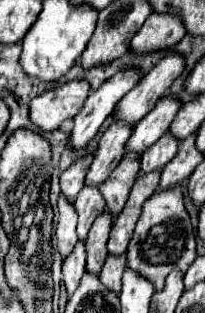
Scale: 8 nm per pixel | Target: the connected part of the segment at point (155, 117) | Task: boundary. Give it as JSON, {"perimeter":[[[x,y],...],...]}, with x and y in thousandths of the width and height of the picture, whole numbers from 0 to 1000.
{"perimeter":[[[780,313],[732,364],[712,364],[644,415],[634,447],[615,454],[605,492],[702,492],[790,428],[829,409],[859,358],[878,351],[878,326],[859,313]]]}

